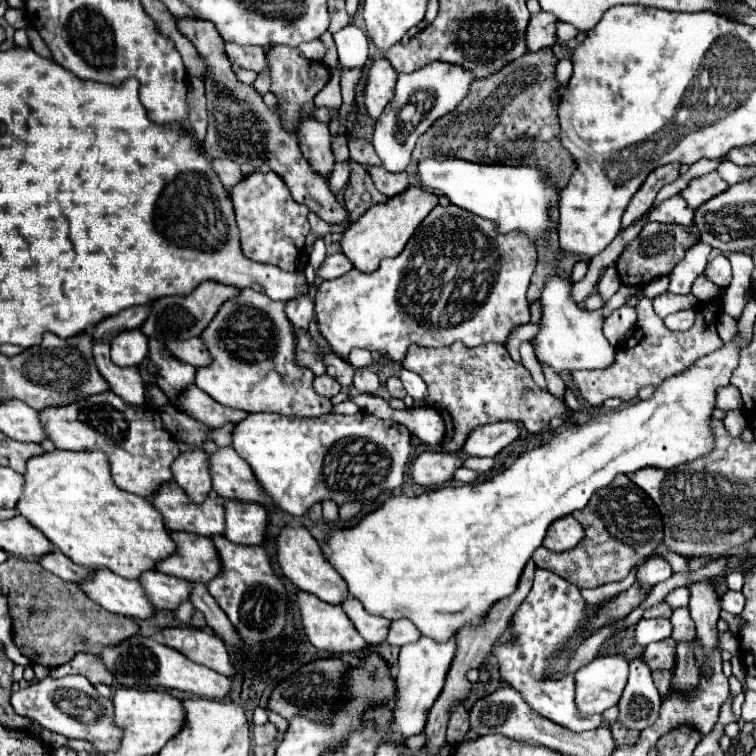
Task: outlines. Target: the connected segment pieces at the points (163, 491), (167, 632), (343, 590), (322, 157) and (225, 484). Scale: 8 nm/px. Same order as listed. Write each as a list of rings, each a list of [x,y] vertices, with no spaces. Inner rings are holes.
[[[173,480],[163,482],[149,500],[155,510],[161,512],[163,524],[169,530],[199,536],[223,534],[225,530],[225,510],[221,500],[217,504],[215,500],[207,498],[201,502],[201,506],[193,506],[193,502],[185,502],[185,494],[181,494],[181,488]]]
[[[163,628],[163,642],[219,674],[233,674],[225,642],[213,634],[197,628]]]
[[[289,524],[283,526],[279,536],[275,538],[275,550],[277,550],[277,562],[283,576],[287,576],[299,590],[311,592],[329,604],[341,604],[341,598],[349,596],[345,580],[333,570],[329,562],[325,562],[319,542],[309,534],[305,526],[299,526],[299,528],[293,528]]]
[[[305,114],[297,128],[299,136],[299,148],[311,168],[319,172],[321,176],[327,176],[333,172],[333,152],[331,152],[331,132],[327,124],[319,122],[315,116]]]
[[[231,446],[217,448],[217,452],[209,454],[209,474],[213,478],[213,490],[221,498],[271,506],[271,500],[257,484],[251,466]]]

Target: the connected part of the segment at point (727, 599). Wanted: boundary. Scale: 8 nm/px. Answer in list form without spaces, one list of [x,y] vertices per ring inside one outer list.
[[[725,590],[721,596],[721,606],[723,606],[723,610],[727,610],[731,614],[741,614],[741,610],[745,606],[745,596],[735,590]]]

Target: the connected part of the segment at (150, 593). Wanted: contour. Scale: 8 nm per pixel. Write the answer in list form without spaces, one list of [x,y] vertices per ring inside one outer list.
[[[145,570],[139,576],[139,582],[145,590],[145,596],[157,610],[173,610],[179,606],[181,600],[189,596],[189,586],[191,582],[161,574],[157,570]]]

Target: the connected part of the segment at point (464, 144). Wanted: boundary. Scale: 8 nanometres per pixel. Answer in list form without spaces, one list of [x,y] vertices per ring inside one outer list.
[[[543,48],[537,52],[527,52],[523,62],[525,64],[509,64],[499,72],[491,74],[489,78],[485,78],[483,82],[485,96],[467,96],[453,112],[441,116],[423,136],[419,136],[417,146],[413,150],[413,162],[421,162],[425,158],[439,158],[439,160],[461,158],[479,164],[507,164],[507,166],[531,164],[549,170],[555,176],[555,186],[565,188],[575,170],[575,162],[559,140],[559,118],[557,118],[559,98],[555,94],[557,58],[551,48]]]

